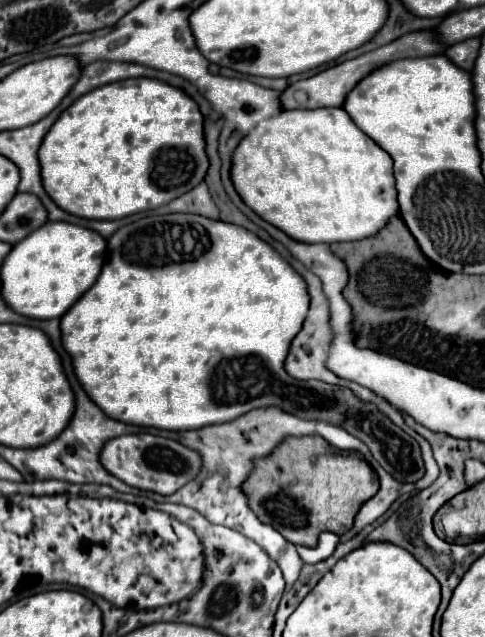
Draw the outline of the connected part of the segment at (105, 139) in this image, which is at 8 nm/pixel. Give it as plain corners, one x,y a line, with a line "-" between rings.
124,79
78,97
60,113
38,149
42,187
60,209
84,219
122,219
146,209
158,209
194,189
208,171
202,115
180,89
158,79

